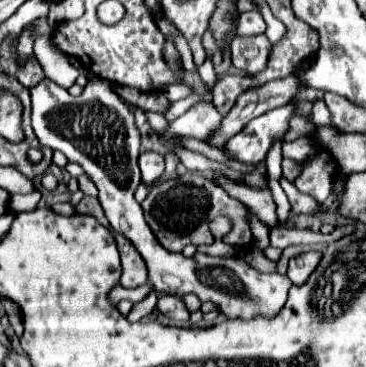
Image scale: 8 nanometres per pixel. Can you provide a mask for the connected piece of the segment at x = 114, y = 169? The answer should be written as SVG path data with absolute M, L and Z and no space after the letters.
M44 79L38 85L30 87L30 97L32 97L32 129L34 129L36 137L40 139L42 145L62 151L68 157L68 161L78 163L84 169L84 173L94 181L94 185L98 187L98 199L104 207L104 213L106 213L110 225L114 227L116 233L122 233L124 237L128 237L132 241L132 245L138 249L138 253L142 255L142 259L148 265L148 281L152 283L156 293L160 293L160 295L194 293L200 297L200 301L216 303L220 307L220 311L226 313L226 317L230 317L230 319L232 317L250 319L254 315L276 315L284 307L284 303L288 299L288 289L290 289L290 281L286 275L260 273L260 271L252 269L242 257L236 257L236 255L234 257L212 257L212 255L198 251L198 253L194 253L194 257L184 257L182 253L166 251L158 243L158 239L150 231L148 223L144 221L140 203L134 199L134 191L140 185L140 169L138 169L140 133L134 125L134 115L120 101L120 97L112 91L108 81L92 79L84 87L82 95L72 97L64 87L60 87L52 79Z

